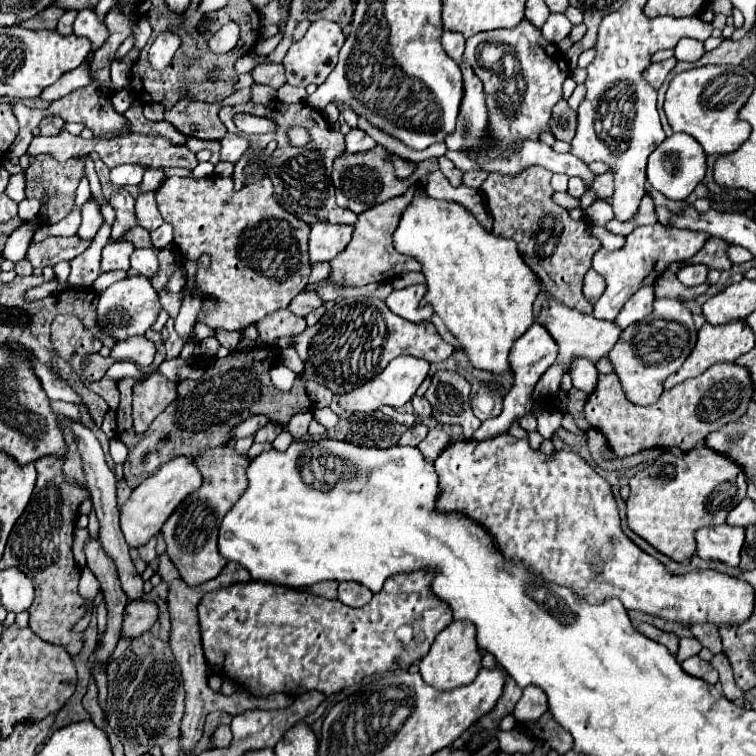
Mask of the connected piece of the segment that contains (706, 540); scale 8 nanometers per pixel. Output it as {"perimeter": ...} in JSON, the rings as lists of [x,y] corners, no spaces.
{"perimeter":[[[714,526],[696,530],[696,556],[702,560],[718,560],[728,566],[738,566],[740,550],[744,544],[744,528]]]}

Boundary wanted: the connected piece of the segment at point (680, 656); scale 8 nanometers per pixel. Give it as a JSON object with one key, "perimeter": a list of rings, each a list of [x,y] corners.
{"perimeter":[[[682,638],[682,640],[680,640],[680,650],[678,650],[678,654],[676,654],[676,660],[678,660],[678,662],[684,662],[686,658],[696,656],[700,650],[702,650],[702,644],[700,644],[696,638]]]}

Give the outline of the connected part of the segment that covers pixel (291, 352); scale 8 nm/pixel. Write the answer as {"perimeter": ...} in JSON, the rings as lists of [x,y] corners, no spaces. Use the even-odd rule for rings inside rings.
{"perimeter":[[[292,347],[284,350],[281,355],[281,361],[284,365],[286,365],[289,369],[297,374],[300,374],[304,371],[304,362],[300,360],[300,357]]]}

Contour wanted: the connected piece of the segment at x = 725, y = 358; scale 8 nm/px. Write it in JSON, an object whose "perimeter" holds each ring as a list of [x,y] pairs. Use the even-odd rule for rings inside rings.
{"perimeter":[[[736,320],[736,322],[730,322],[730,324],[724,324],[724,326],[712,326],[712,324],[704,324],[698,332],[698,342],[694,346],[694,350],[690,352],[690,356],[686,358],[686,362],[680,366],[680,370],[676,374],[672,374],[666,382],[664,382],[664,390],[670,390],[672,386],[688,380],[688,378],[694,378],[694,376],[700,376],[704,370],[708,370],[712,364],[718,364],[718,362],[734,362],[738,356],[746,354],[748,350],[754,348],[754,338],[752,338],[752,330],[746,326],[744,320]]]}

